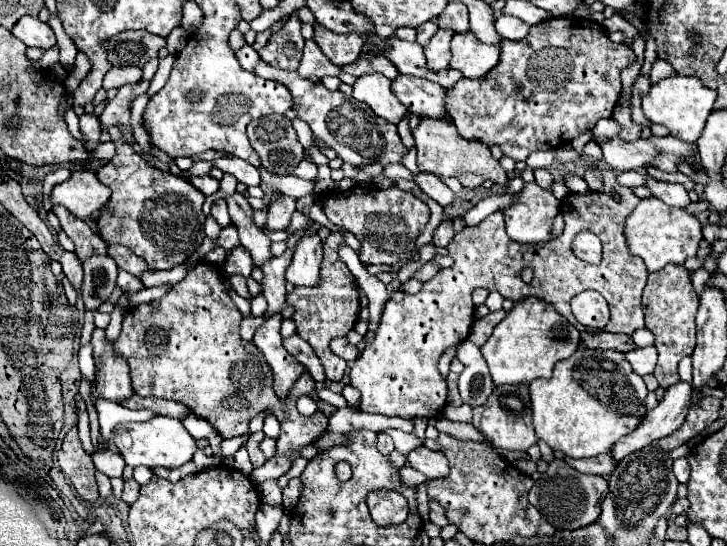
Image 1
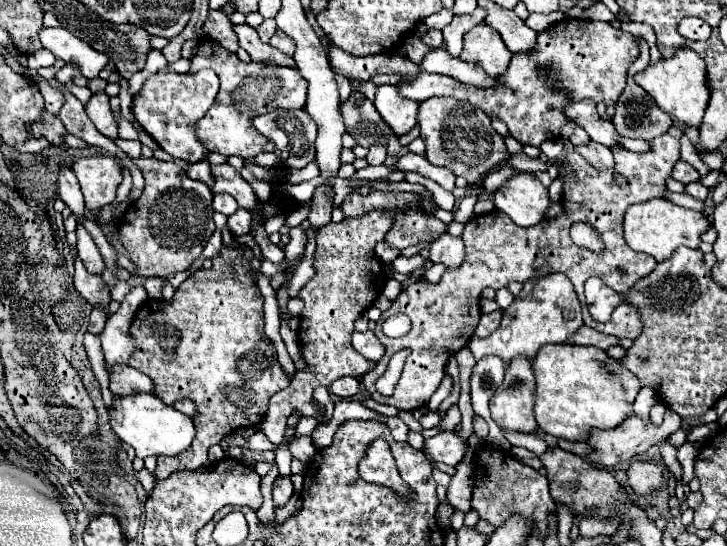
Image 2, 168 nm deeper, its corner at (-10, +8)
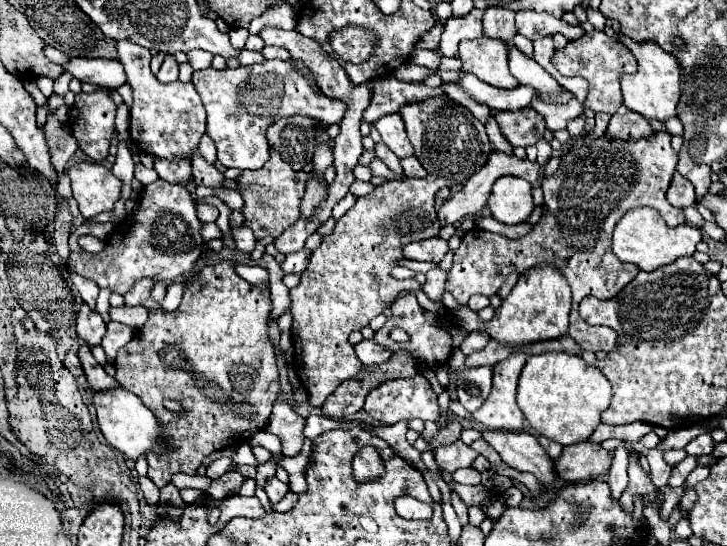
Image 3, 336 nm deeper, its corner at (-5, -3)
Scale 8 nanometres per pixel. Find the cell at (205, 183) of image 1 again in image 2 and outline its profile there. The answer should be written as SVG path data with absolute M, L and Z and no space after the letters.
M206 158L200 160L200 162L196 162L196 164L188 164L184 172L192 180L200 180L200 182L208 184L208 188L212 188L212 184L214 184L214 178L210 174L210 162Z

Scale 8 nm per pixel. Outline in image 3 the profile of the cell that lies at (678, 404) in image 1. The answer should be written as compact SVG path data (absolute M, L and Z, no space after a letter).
M575 443L567 445L555 461L559 477L565 481L591 481L609 473L615 451L605 449L601 443Z

